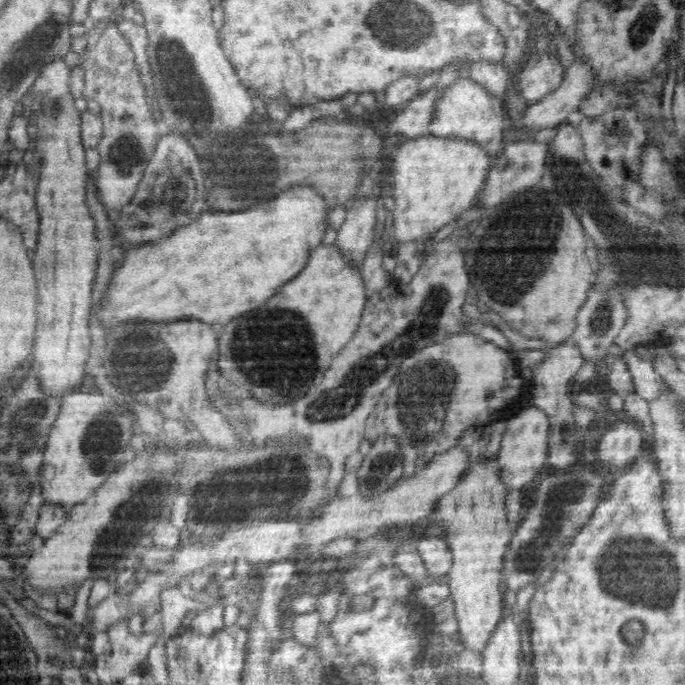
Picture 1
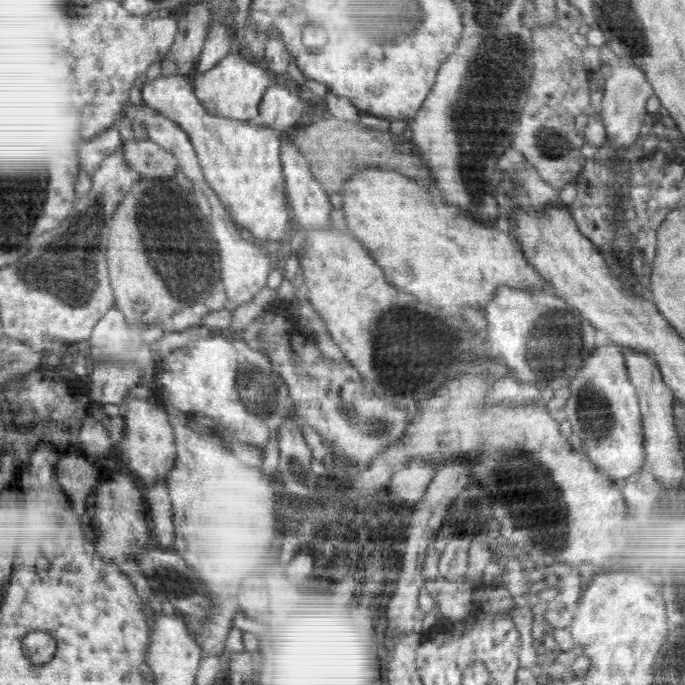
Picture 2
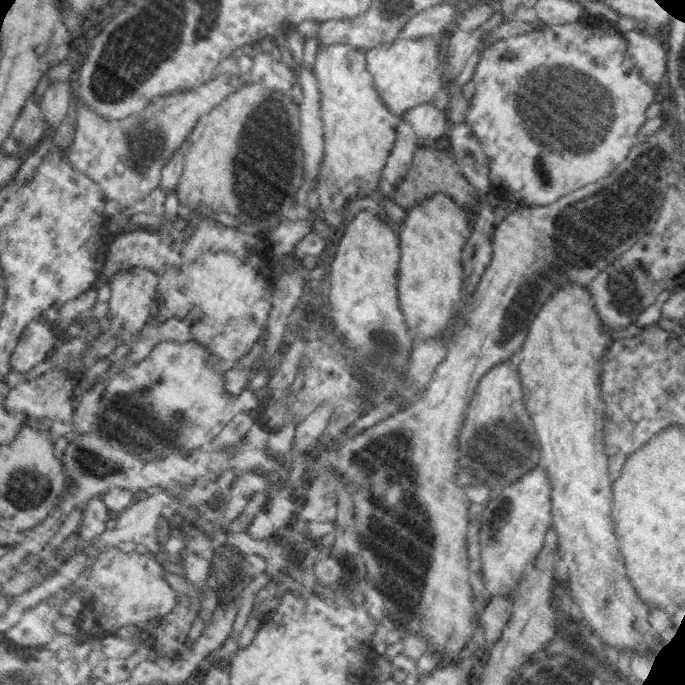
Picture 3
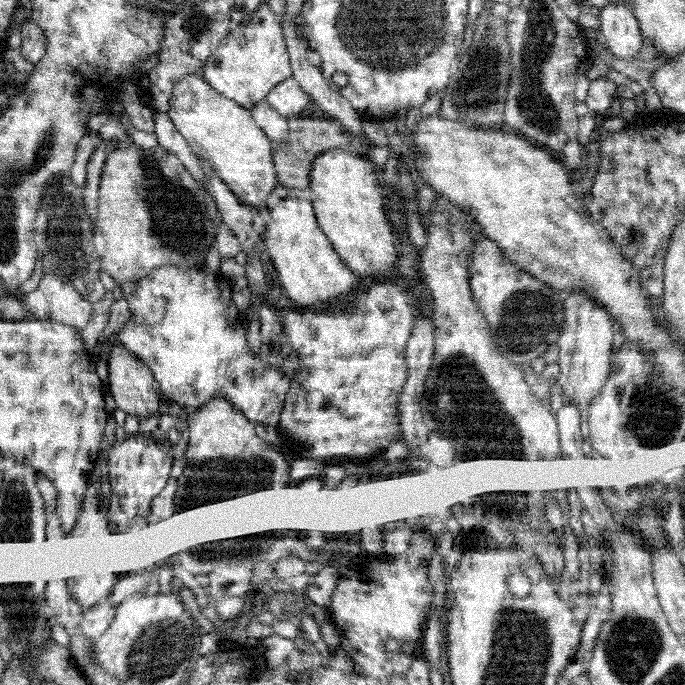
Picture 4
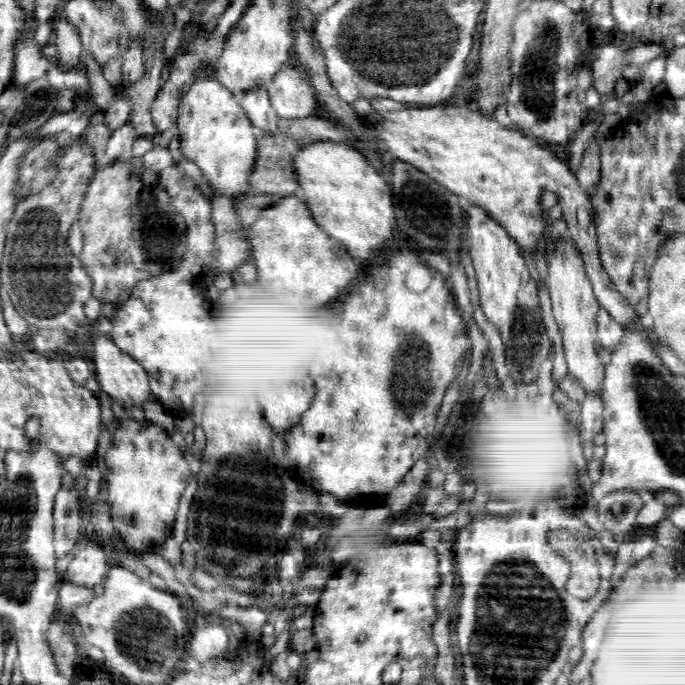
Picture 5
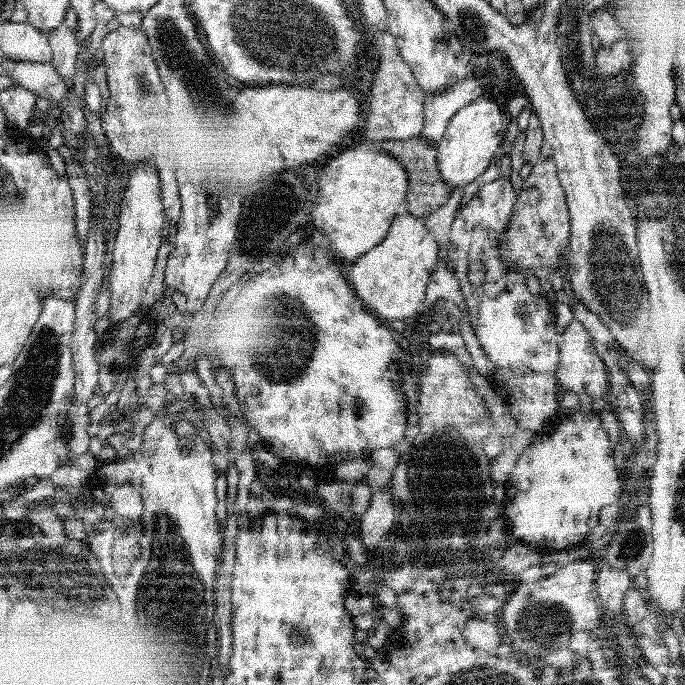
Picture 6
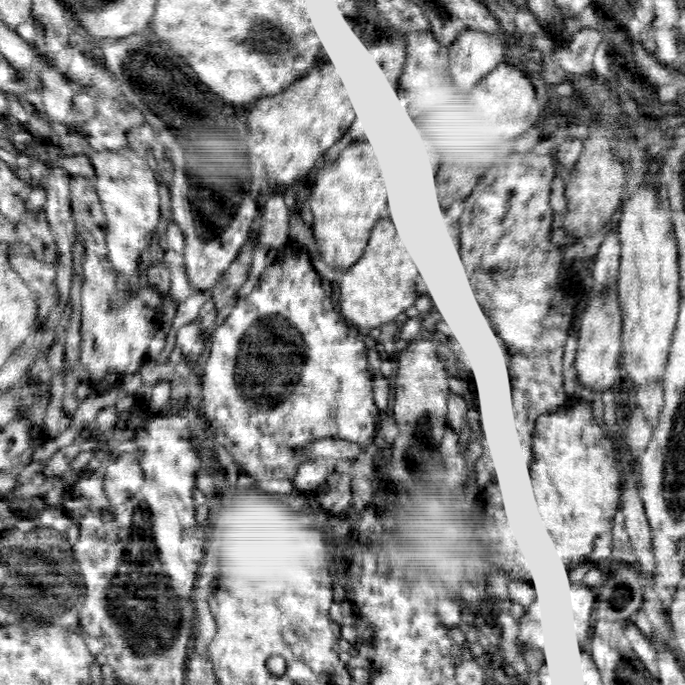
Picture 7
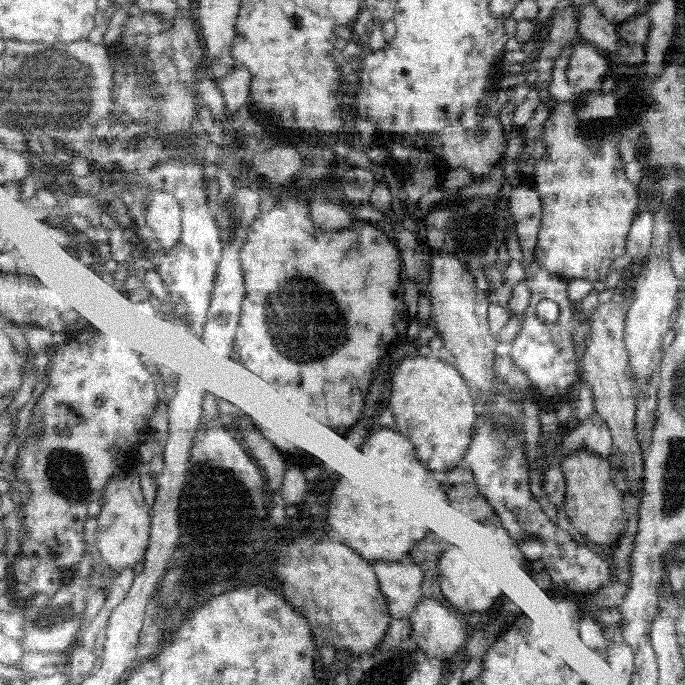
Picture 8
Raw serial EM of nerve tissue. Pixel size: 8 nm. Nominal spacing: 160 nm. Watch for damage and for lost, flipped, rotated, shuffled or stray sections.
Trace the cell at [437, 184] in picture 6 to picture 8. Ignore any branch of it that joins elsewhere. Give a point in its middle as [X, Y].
[466, 506]

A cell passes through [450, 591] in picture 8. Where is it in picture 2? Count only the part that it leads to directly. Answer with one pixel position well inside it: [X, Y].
[241, 163]

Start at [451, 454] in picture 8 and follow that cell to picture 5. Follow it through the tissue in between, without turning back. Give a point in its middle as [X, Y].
[304, 268]

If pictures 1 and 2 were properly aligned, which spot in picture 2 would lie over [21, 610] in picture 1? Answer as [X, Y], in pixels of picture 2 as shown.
[652, 613]

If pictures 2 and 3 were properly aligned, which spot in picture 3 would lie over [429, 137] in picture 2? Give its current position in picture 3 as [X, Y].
[527, 224]

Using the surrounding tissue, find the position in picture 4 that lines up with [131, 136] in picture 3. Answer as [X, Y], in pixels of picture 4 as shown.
[47, 269]

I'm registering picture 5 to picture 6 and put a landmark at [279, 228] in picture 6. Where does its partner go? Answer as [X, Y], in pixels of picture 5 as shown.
[420, 228]

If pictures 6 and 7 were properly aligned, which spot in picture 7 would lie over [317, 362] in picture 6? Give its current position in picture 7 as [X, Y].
[298, 383]

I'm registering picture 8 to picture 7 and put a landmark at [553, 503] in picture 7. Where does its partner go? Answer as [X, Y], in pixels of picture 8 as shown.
[556, 175]

